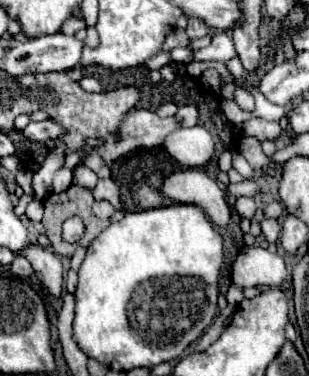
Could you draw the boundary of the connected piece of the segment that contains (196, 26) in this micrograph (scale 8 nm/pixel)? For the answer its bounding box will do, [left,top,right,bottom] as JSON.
[186,17,210,41]

